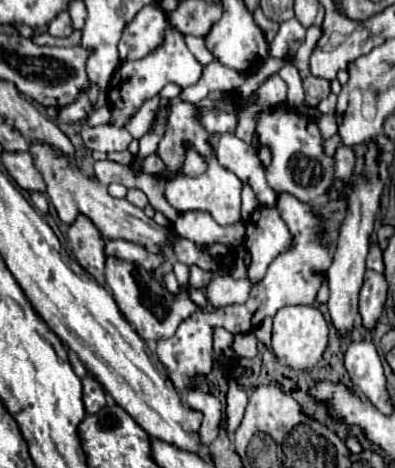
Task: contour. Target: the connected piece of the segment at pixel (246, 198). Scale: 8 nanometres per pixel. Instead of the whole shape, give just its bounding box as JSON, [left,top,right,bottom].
[241,186,259,220]

